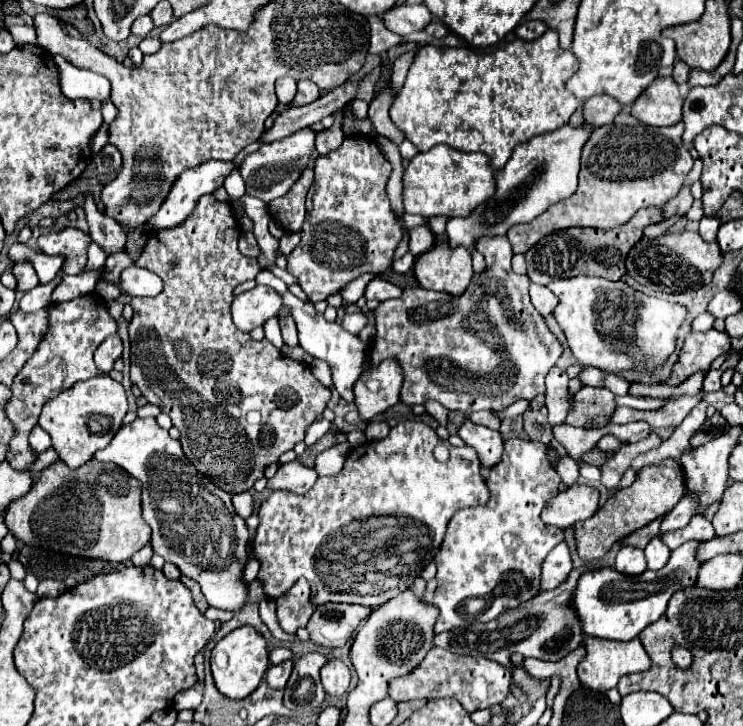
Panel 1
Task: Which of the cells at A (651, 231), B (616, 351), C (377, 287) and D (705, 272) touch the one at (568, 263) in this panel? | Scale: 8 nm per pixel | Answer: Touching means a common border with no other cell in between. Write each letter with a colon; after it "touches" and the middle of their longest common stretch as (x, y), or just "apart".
A: touches (651, 224)
B: touches (586, 275)
C: apart
D: touches (628, 253)

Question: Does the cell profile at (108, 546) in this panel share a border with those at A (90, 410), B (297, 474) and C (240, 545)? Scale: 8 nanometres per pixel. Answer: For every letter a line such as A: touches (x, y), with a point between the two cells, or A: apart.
A: touches (75, 467)
B: apart
C: touches (141, 490)

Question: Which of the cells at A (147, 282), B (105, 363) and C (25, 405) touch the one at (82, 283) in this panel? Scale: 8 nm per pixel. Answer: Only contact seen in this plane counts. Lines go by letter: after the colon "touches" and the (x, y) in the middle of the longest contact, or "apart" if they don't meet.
A: apart
B: apart
C: touches (74, 298)

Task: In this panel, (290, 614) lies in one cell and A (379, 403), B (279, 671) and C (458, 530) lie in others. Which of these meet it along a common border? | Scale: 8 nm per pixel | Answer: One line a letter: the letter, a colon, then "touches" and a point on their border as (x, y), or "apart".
A: apart
B: apart
C: apart

